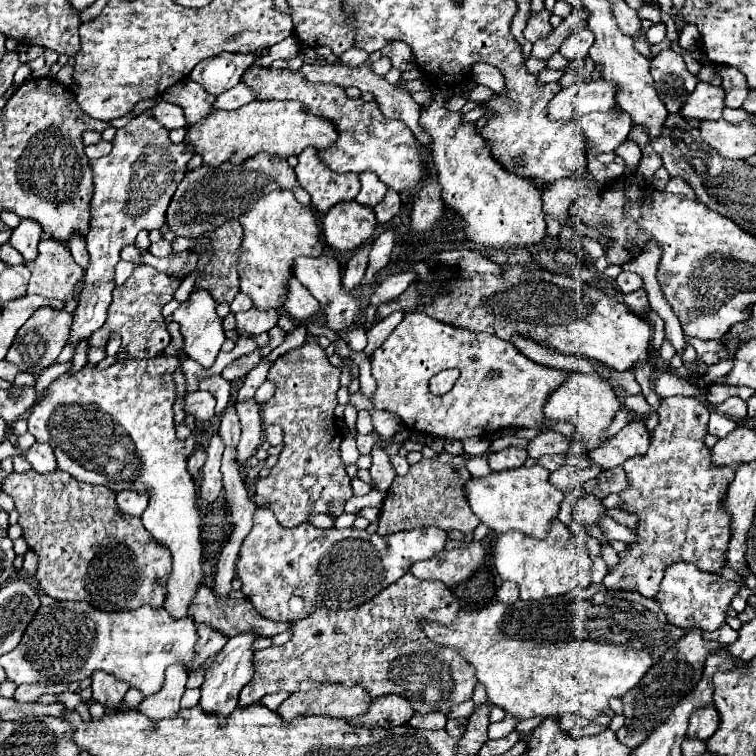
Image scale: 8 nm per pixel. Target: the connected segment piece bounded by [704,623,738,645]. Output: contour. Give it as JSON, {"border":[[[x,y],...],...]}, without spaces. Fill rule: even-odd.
{"border":[[[722,623],[716,631],[704,633],[704,637],[706,637],[708,641],[718,641],[718,643],[722,643],[722,645],[730,645],[734,639],[738,639],[738,633],[736,633],[730,625]]]}

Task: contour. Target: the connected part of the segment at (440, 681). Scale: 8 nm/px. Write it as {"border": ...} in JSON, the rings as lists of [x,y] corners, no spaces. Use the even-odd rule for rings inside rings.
{"border":[[[406,573],[400,577],[396,583],[388,585],[382,589],[372,601],[366,601],[360,607],[354,609],[326,609],[318,607],[312,615],[306,619],[300,619],[292,623],[294,637],[282,647],[268,647],[262,651],[254,653],[254,677],[250,683],[240,691],[240,707],[248,707],[252,703],[258,703],[264,695],[276,693],[280,689],[288,693],[298,693],[298,691],[310,691],[320,683],[342,683],[344,687],[352,685],[362,685],[364,691],[376,699],[386,693],[400,695],[410,701],[414,713],[426,715],[440,711],[444,715],[450,713],[454,705],[460,705],[464,701],[472,699],[474,687],[476,687],[476,675],[470,663],[466,663],[456,649],[442,647],[434,641],[430,641],[422,629],[420,621],[432,621],[432,623],[446,623],[450,625],[460,611],[460,605],[454,597],[454,593],[442,583],[442,581],[420,581]]]}

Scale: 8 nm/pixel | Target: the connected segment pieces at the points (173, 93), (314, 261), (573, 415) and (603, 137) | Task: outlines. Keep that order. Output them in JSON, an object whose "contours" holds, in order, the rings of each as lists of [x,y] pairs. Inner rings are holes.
{"contours":[[[[184,79],[178,85],[172,85],[166,93],[162,93],[162,99],[182,107],[186,121],[194,125],[212,113],[212,103],[216,97],[206,93],[196,81]]],[[[322,253],[322,257],[296,257],[294,265],[292,265],[292,275],[320,301],[322,313],[326,315],[326,323],[334,333],[350,327],[358,319],[360,303],[350,293],[342,291],[340,265],[332,255]]],[[[570,371],[566,381],[550,393],[544,405],[544,415],[552,421],[570,421],[582,431],[582,441],[588,449],[598,447],[602,441],[606,441],[604,431],[612,423],[614,413],[618,411],[620,401],[612,387],[602,381],[596,373],[582,373],[582,371]]],[[[606,111],[606,113],[590,113],[578,121],[582,133],[588,139],[588,151],[594,159],[598,153],[614,151],[622,141],[626,141],[632,121],[624,111]]]]}

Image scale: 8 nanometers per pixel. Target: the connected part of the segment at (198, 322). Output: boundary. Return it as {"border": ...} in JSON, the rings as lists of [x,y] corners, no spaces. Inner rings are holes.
{"border":[[[194,289],[192,297],[184,303],[180,303],[180,307],[174,311],[174,321],[180,323],[186,355],[190,359],[198,361],[204,369],[212,367],[216,355],[220,353],[220,349],[226,341],[226,335],[222,331],[222,319],[216,315],[216,301],[210,297],[210,293],[202,291],[202,289]]]}

